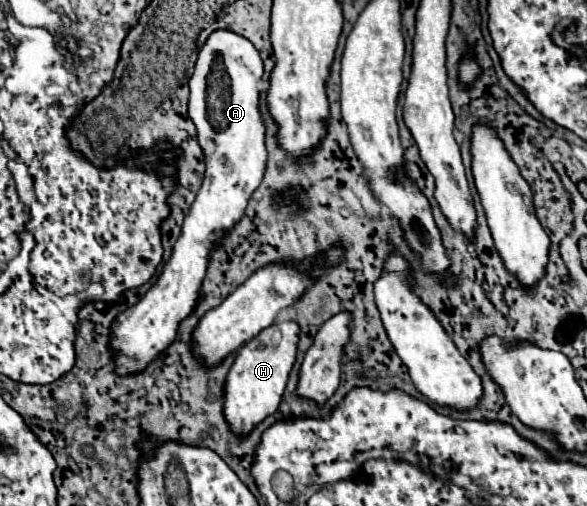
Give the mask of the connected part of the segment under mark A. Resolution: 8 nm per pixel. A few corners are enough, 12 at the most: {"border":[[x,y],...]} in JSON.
{"border":[[216,29],[190,77],[202,189],[158,283],[112,323],[136,373],[192,311],[262,183],[258,49]]}

